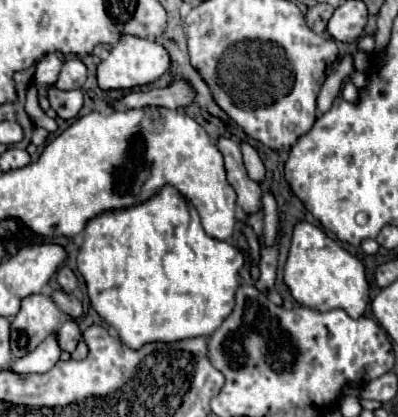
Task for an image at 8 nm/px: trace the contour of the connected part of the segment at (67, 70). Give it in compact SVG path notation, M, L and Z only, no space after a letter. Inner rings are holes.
M71 57L63 63L63 69L55 85L63 91L69 91L69 89L79 89L85 83L85 79L87 79L85 63L79 57Z

